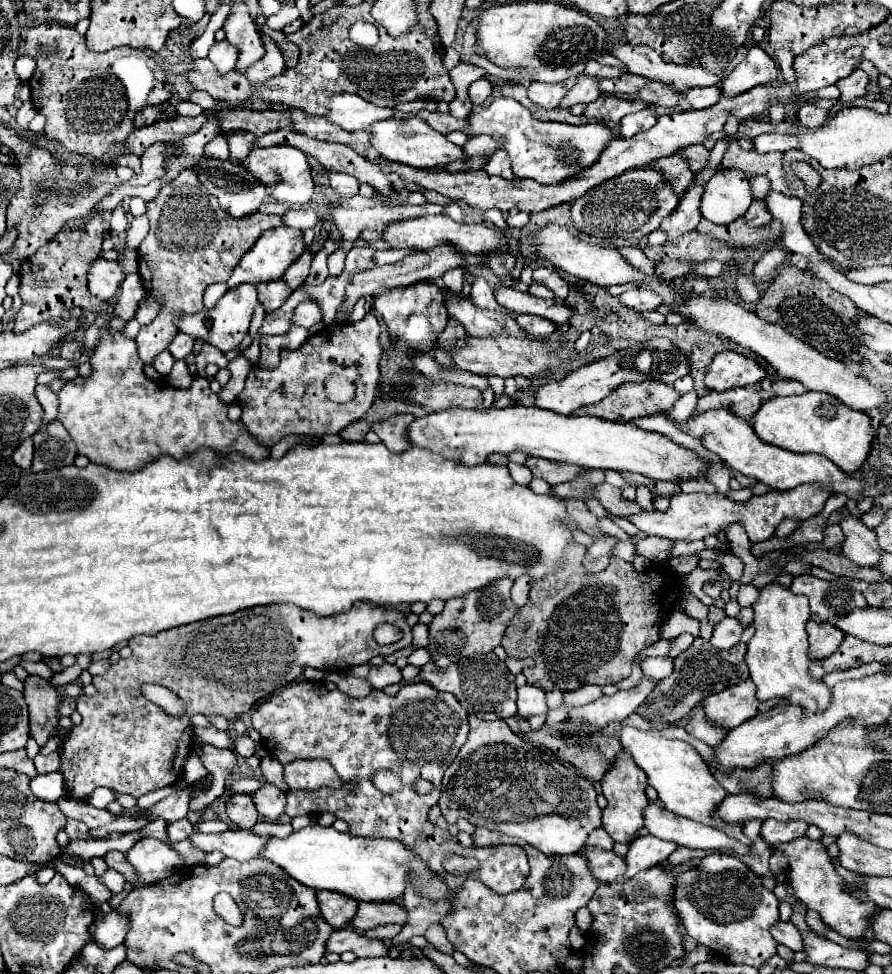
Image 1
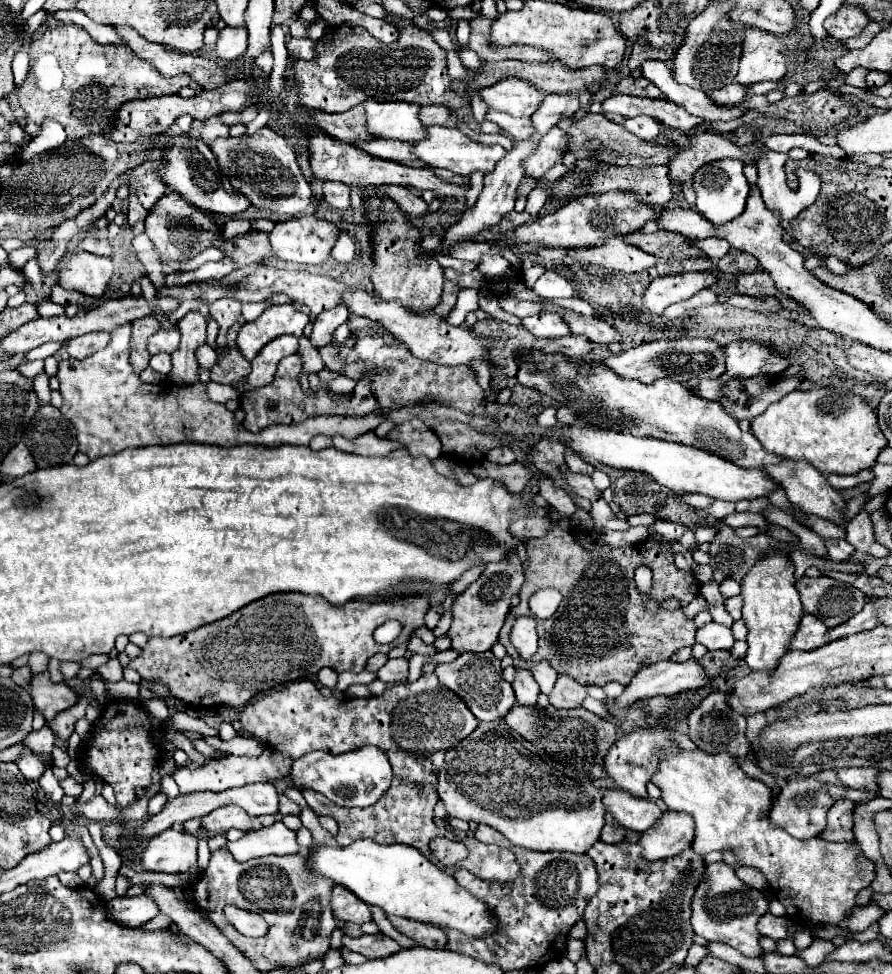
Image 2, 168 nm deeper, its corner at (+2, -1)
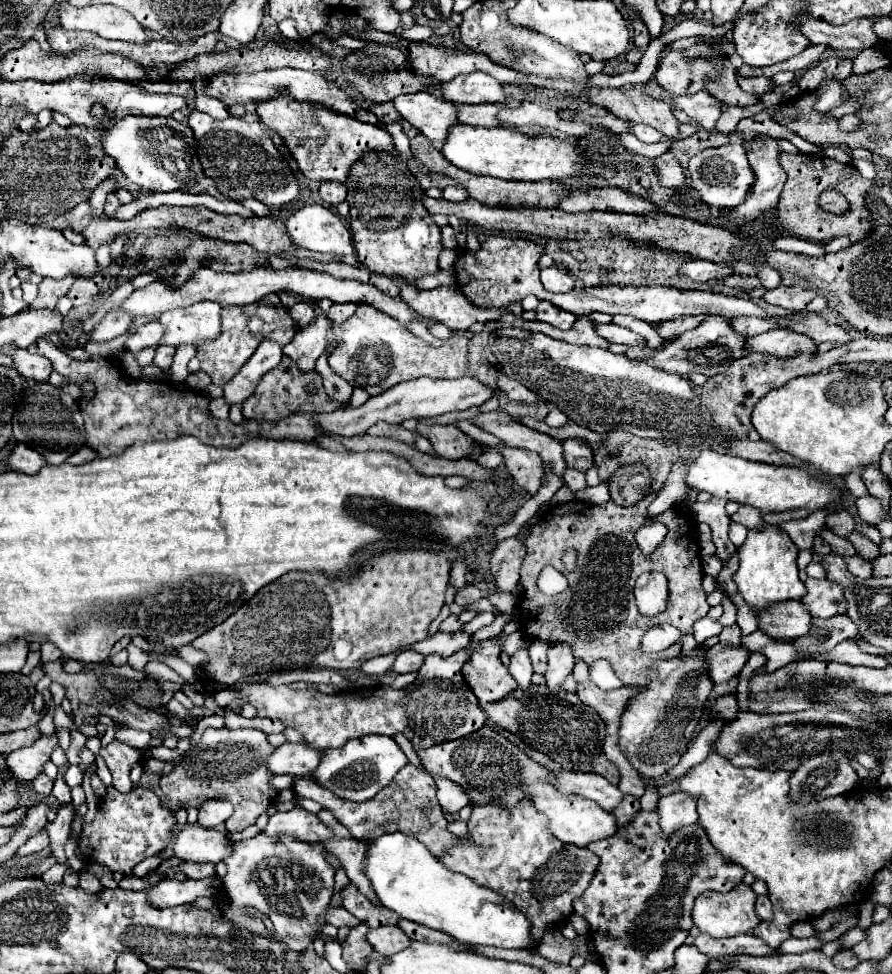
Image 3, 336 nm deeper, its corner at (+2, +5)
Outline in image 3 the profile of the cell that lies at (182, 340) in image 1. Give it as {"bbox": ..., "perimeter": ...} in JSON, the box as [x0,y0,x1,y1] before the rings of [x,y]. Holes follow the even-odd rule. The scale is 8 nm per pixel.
{"bbox":[126,320,164,354],"perimeter":[[[152,320],[152,322],[140,326],[140,328],[136,330],[136,334],[132,334],[132,336],[126,340],[126,348],[132,350],[134,354],[140,352],[140,350],[144,350],[144,348],[156,348],[156,346],[160,344],[162,334],[164,334],[164,330],[162,330],[160,322],[158,322],[158,320]]]}

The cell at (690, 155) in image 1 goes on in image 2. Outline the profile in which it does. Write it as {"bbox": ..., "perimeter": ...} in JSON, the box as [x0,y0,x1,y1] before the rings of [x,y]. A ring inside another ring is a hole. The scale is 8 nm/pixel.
{"bbox":[558,114,678,168],"perimeter":[[[586,114],[582,120],[578,120],[574,124],[570,118],[566,118],[566,120],[560,120],[558,126],[568,134],[570,148],[578,160],[596,158],[600,162],[614,164],[614,166],[638,166],[638,168],[642,168],[642,166],[654,166],[654,164],[668,164],[670,156],[678,150],[678,148],[674,148],[672,142],[668,142],[664,146],[658,146],[656,142],[646,144],[646,140],[638,140],[638,136],[630,134],[626,128],[610,122],[608,118],[604,118],[600,114]]]}

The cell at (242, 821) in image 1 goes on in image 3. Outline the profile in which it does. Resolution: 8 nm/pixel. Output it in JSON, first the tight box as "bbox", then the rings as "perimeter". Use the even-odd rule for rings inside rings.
{"bbox":[198,800,232,828],"perimeter":[[[208,800],[198,808],[198,824],[204,828],[222,826],[232,814],[232,804],[228,800]]]}

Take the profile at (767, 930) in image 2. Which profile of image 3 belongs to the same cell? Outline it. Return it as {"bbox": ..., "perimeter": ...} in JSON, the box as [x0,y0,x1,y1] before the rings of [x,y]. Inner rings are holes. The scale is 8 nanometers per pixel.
{"bbox":[756,896,772,922],"perimeter":[[[758,896],[756,900],[756,914],[762,922],[770,922],[772,918],[772,902],[768,896]]]}

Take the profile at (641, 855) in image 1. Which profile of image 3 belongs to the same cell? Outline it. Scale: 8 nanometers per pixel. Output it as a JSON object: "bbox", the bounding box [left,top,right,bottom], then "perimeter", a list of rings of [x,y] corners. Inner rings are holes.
{"bbox":[656,792,698,838],"perimeter":[[[674,792],[670,796],[660,798],[656,812],[660,816],[660,828],[662,828],[664,838],[670,838],[682,828],[698,822],[696,802],[684,792]]]}

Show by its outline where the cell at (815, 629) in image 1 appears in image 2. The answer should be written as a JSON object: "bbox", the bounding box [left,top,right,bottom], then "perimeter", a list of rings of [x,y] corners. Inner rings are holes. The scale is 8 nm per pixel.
{"bbox":[790,614,828,650],"perimeter":[[[804,614],[802,620],[798,622],[796,634],[790,640],[790,650],[816,650],[828,642],[826,632],[828,628],[822,624],[822,620]]]}

